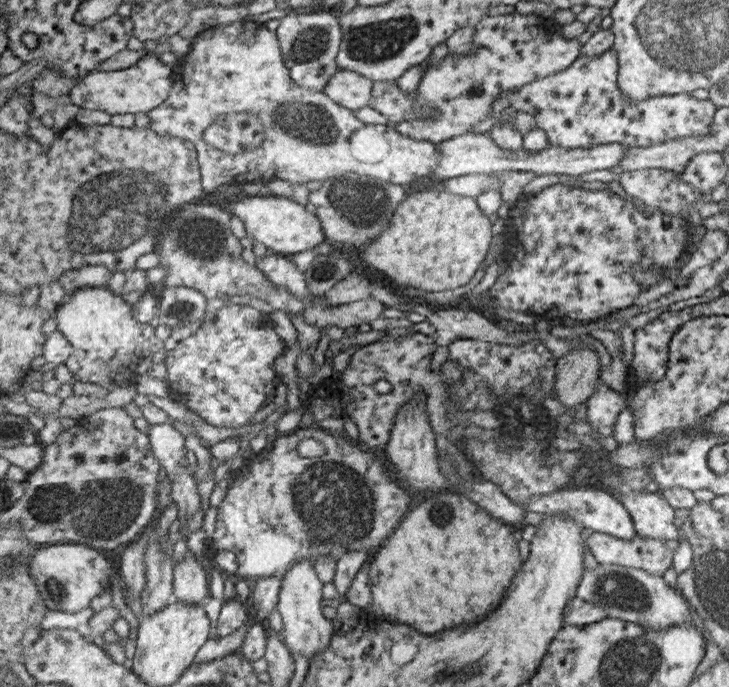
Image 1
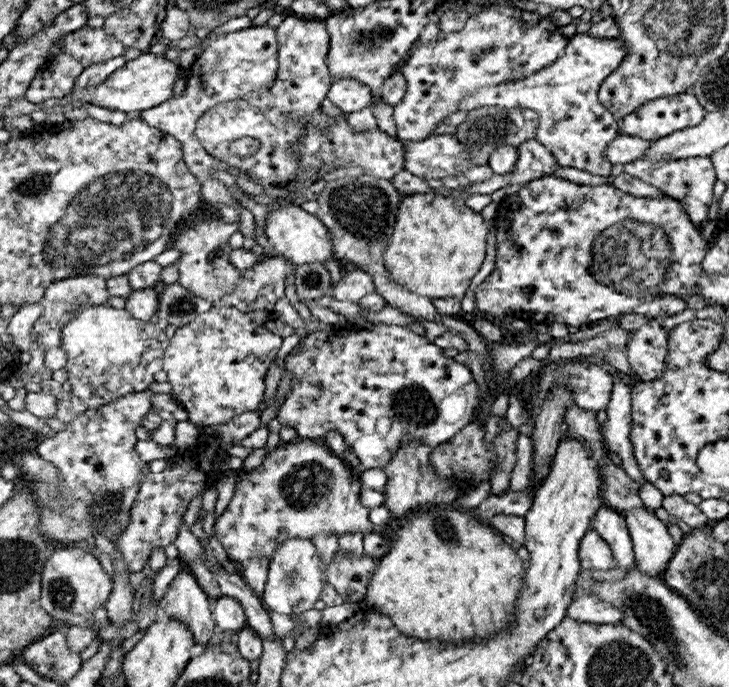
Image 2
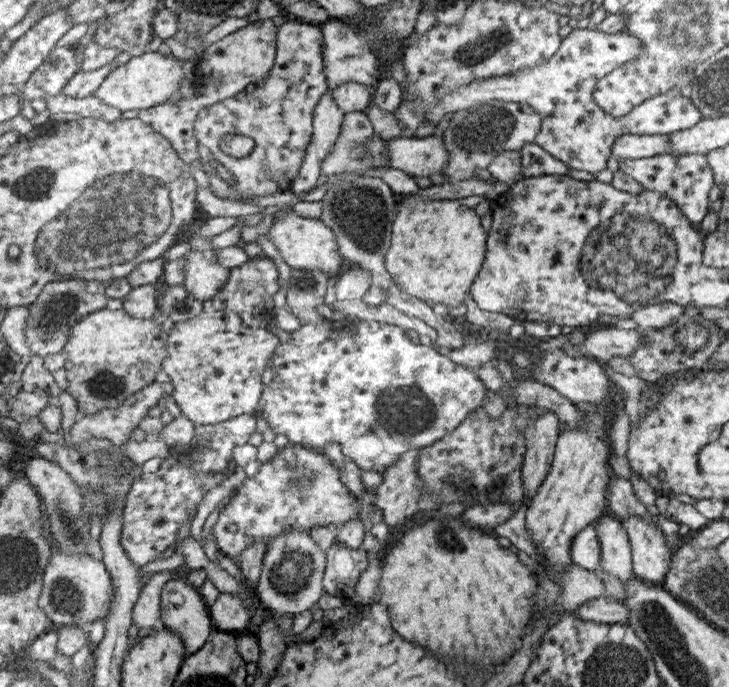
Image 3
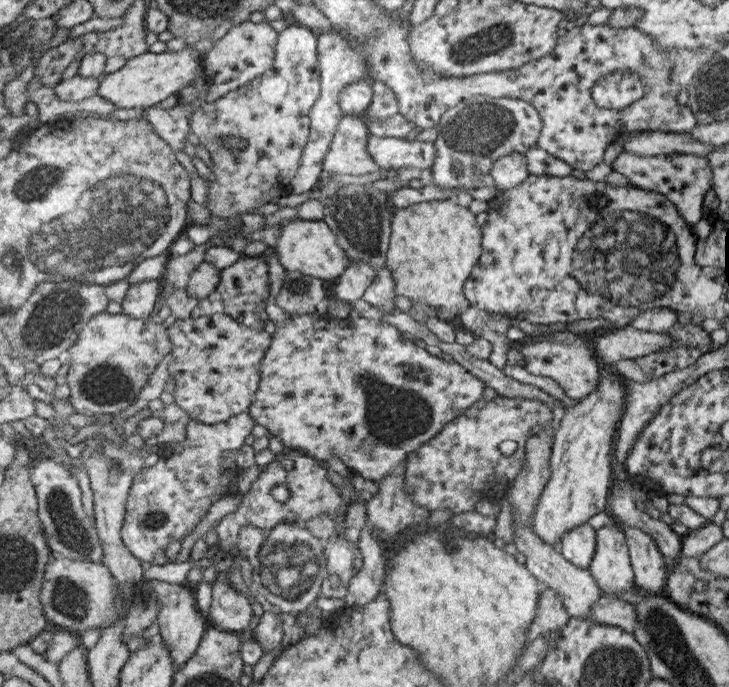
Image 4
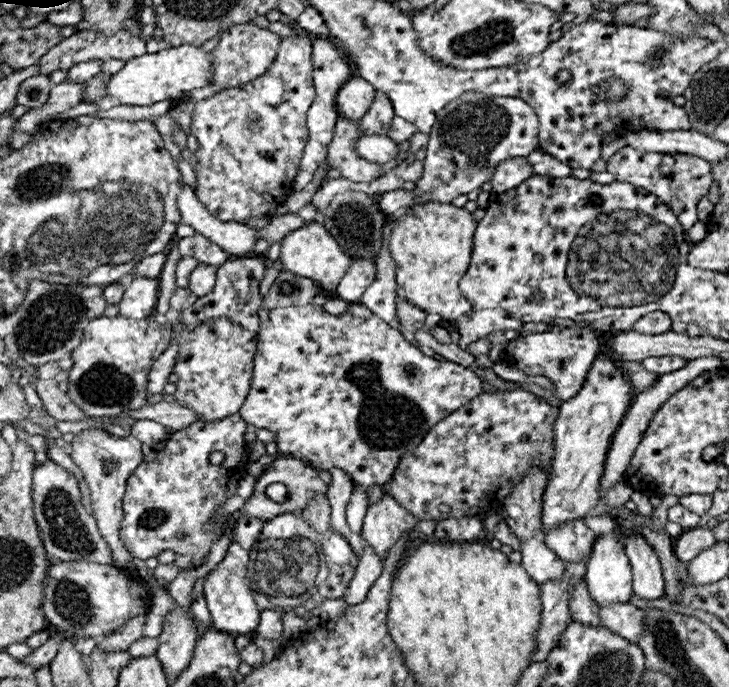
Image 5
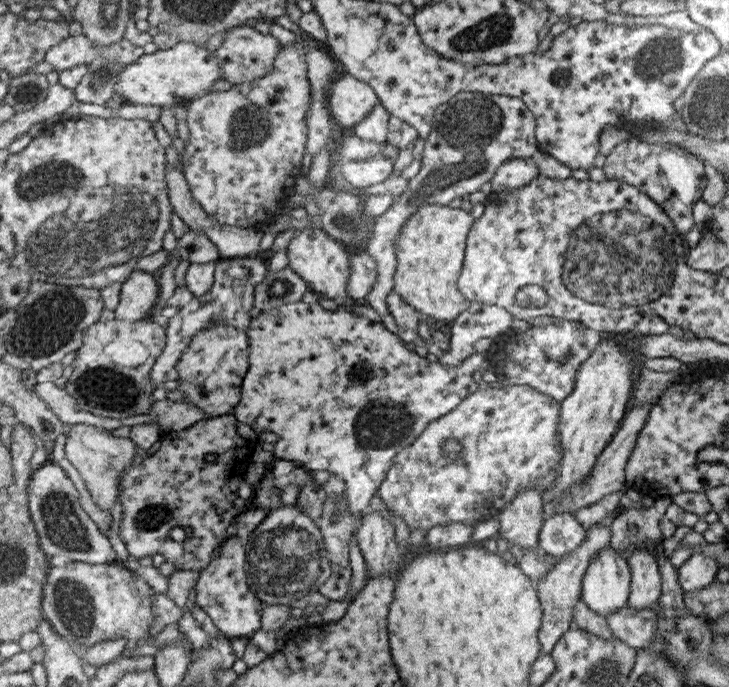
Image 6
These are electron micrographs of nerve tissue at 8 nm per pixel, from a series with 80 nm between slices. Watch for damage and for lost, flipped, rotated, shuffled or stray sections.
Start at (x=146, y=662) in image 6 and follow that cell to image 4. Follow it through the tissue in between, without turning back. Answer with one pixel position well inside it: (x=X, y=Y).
(x=105, y=661)

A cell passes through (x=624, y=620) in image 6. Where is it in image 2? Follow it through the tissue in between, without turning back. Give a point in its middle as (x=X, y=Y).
(x=592, y=609)

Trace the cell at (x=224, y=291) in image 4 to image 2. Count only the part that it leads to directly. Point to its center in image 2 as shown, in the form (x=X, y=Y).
(x=261, y=287)

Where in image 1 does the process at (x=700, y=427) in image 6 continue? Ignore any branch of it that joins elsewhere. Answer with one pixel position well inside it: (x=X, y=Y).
(x=711, y=362)

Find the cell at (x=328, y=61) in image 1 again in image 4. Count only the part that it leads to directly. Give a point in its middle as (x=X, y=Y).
(x=273, y=115)

